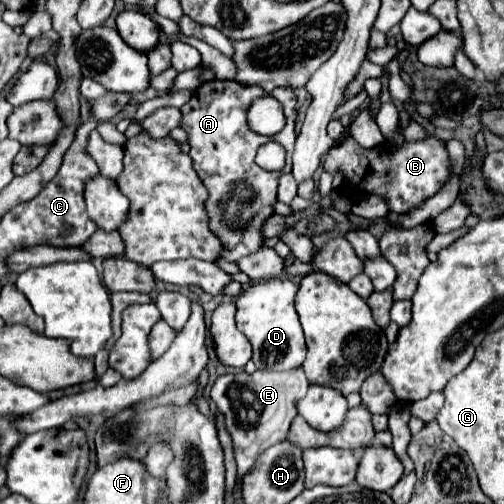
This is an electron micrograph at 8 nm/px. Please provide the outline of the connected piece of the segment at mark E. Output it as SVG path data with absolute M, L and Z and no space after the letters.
M292 369L284 373L254 371L252 375L240 371L240 373L220 375L214 381L210 397L216 403L218 411L224 415L226 429L232 437L232 449L236 455L240 479L254 465L256 457L264 449L286 437L292 419L298 415L296 403L306 395L308 387L310 381L306 379L302 369Z

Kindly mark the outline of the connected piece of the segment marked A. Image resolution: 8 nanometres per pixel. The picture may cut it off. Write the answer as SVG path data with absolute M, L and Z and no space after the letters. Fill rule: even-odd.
M206 81L202 83L192 99L188 103L182 105L182 121L180 127L186 131L188 135L188 145L190 145L190 159L194 165L194 171L198 173L198 177L202 179L204 187L208 189L208 199L204 203L206 213L208 213L208 227L210 231L222 241L224 245L224 253L228 255L218 255L216 261L224 259L230 263L240 261L242 257L252 253L252 247L244 247L244 239L242 233L250 231L250 237L256 237L258 231L258 223L266 221L271 215L274 214L274 205L276 205L276 191L278 191L278 179L284 173L292 171L292 153L294 153L294 141L296 141L296 119L298 119L298 105L296 105L296 95L294 89L286 89L286 87L276 87L270 95L276 97L282 107L284 107L284 115L286 115L286 127L272 135L272 137L262 137L254 131L248 129L246 123L246 111L252 103L252 99L262 97L264 89L260 89L258 85L242 85L238 81ZM268 141L278 141L284 149L286 149L286 167L282 171L264 171L262 167L258 167L254 163L254 155L258 151L258 147L262 143ZM202 145L202 147L196 147ZM236 181L252 181L252 189L256 189L256 201L252 201L248 207L242 209L242 219L246 221L248 227L244 229L228 229L222 219L222 207L218 205L220 197L224 197L224 193L228 193L228 189L232 189L232 185Z

